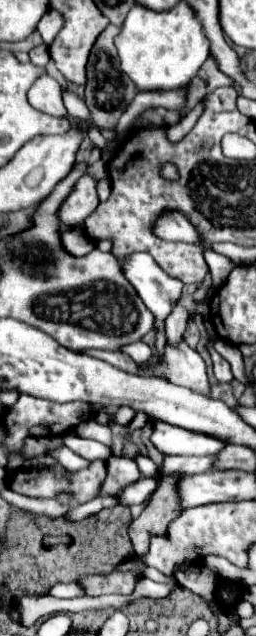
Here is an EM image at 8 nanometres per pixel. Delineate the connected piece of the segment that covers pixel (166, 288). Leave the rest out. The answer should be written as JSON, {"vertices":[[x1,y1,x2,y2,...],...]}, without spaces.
{"vertices":[[134,253,134,255,126,255,122,259,118,259,122,271,124,271,124,277,134,285,136,293,140,295,140,299,144,301,144,305,152,311,154,315,154,329,156,329,155,348,159,351,158,360,163,359,164,348,166,345,166,333,164,333,164,319,166,315,172,311,172,303,176,303,182,295,182,281,178,279,172,279,170,275,166,275,150,255,146,253]]}

